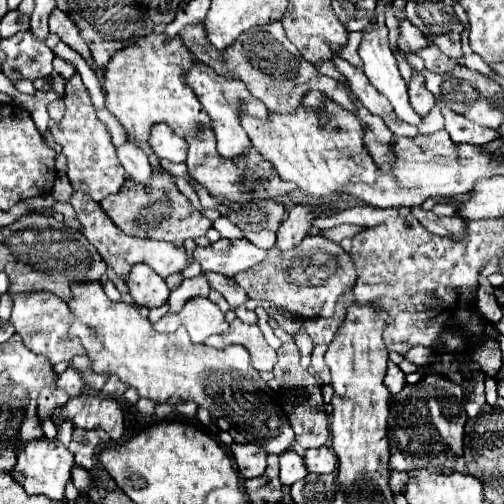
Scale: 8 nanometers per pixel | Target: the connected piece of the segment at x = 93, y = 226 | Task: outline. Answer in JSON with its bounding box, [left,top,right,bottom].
[70,191,188,281]

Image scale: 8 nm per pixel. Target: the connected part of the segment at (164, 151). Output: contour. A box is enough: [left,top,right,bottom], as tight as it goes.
[150,123,186,163]

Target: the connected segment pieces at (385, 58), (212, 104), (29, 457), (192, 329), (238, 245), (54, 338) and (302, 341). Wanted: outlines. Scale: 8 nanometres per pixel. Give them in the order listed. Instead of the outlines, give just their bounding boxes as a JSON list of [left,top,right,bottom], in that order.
[[358,21,422,127],[190,63,268,159],[12,423,74,501],[154,297,228,343],[194,239,268,275],[10,291,86,365],[296,335,314,369]]

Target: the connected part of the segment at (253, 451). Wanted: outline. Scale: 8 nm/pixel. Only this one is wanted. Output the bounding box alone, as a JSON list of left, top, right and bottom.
[230,443,268,479]

